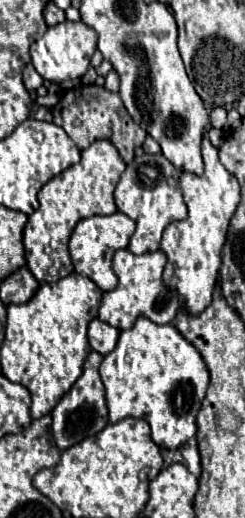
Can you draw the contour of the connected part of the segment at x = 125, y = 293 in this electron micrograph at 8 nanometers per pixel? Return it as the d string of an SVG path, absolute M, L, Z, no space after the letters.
M122 249L122 251L116 251L114 255L114 263L112 263L112 269L118 277L118 287L114 291L106 291L104 297L102 297L102 303L100 303L100 309L98 309L98 317L104 321L104 323L110 323L112 327L116 329L130 329L136 321L136 317L148 317L150 321L154 323L170 323L174 319L174 315L178 313L180 309L180 299L178 295L172 291L172 289L166 289L164 283L162 283L162 271L164 271L164 265L166 265L166 255L162 251L154 251L154 253L144 253L144 255L134 255L130 253L128 249Z

